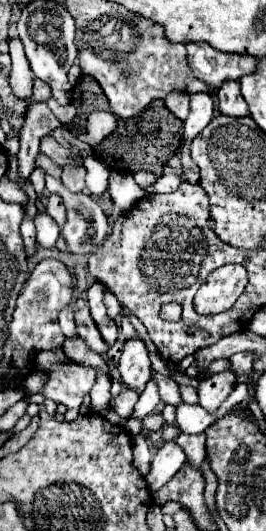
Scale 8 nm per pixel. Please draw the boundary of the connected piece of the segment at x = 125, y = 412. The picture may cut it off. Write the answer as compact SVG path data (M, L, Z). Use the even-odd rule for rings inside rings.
M126 388L122 390L116 398L112 398L112 406L114 406L114 412L122 418L130 418L132 412L134 412L134 406L138 402L140 394L138 390L132 390L132 388Z

